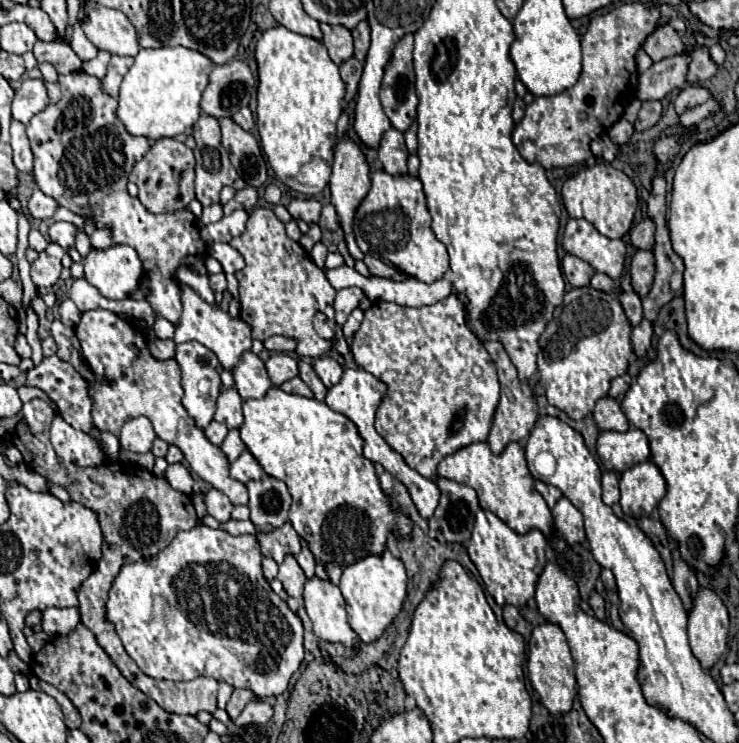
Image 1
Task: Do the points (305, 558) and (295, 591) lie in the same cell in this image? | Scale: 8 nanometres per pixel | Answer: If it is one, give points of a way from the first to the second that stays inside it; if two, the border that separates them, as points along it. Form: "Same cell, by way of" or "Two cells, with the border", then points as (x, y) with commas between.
Two cells, with the border (297, 556), (298, 563), (300, 564), (300, 567), (302, 567), (302, 569), (304, 570), (304, 573), (307, 575), (307, 578)

